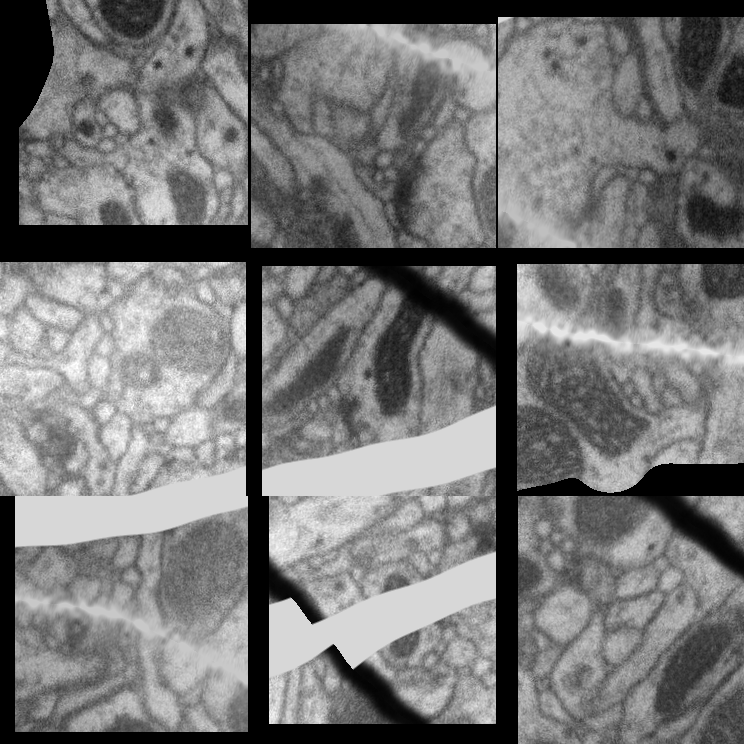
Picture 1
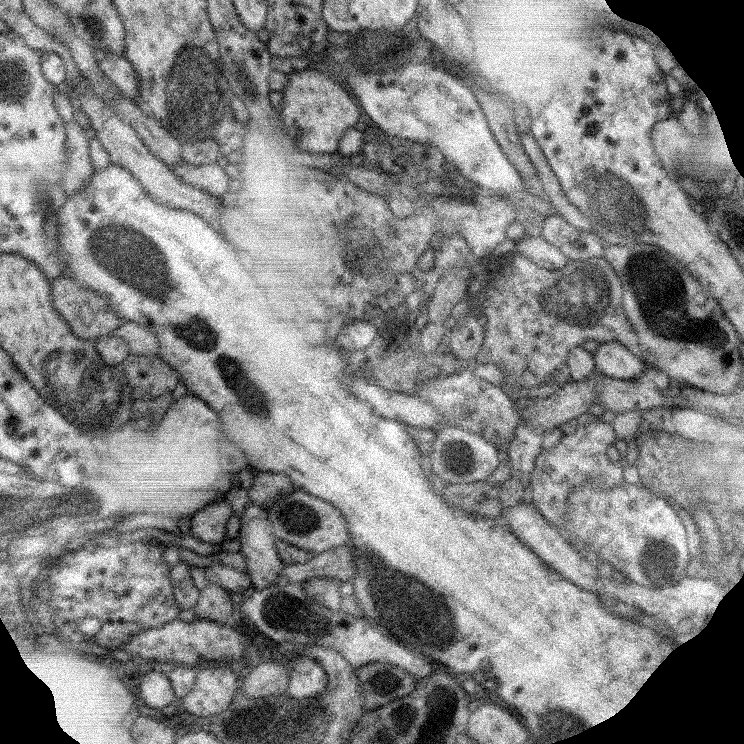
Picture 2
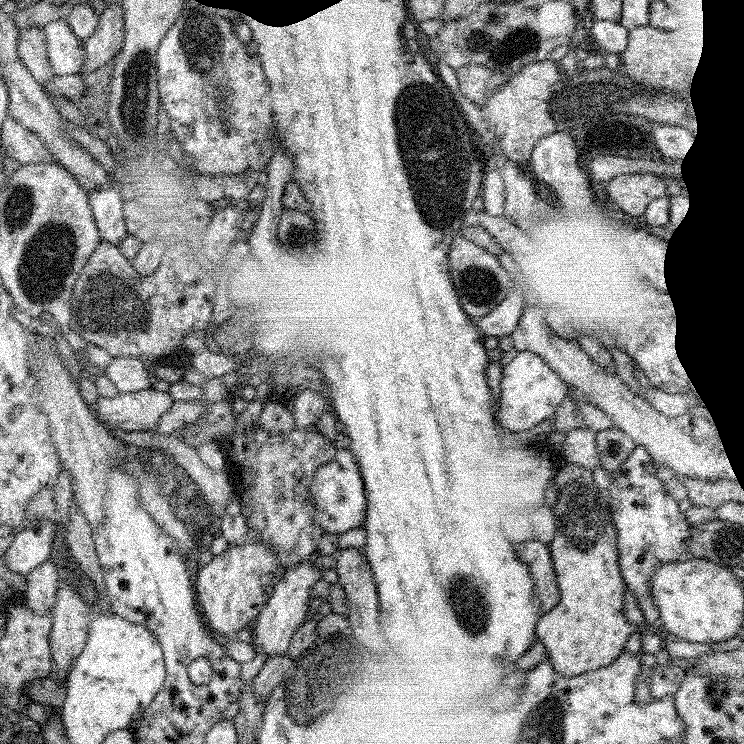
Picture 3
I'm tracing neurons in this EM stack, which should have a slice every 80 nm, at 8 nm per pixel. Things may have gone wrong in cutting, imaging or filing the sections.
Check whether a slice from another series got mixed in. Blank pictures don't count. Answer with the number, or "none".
1

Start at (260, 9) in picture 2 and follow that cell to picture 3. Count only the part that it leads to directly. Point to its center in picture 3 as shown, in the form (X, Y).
(218, 743)

